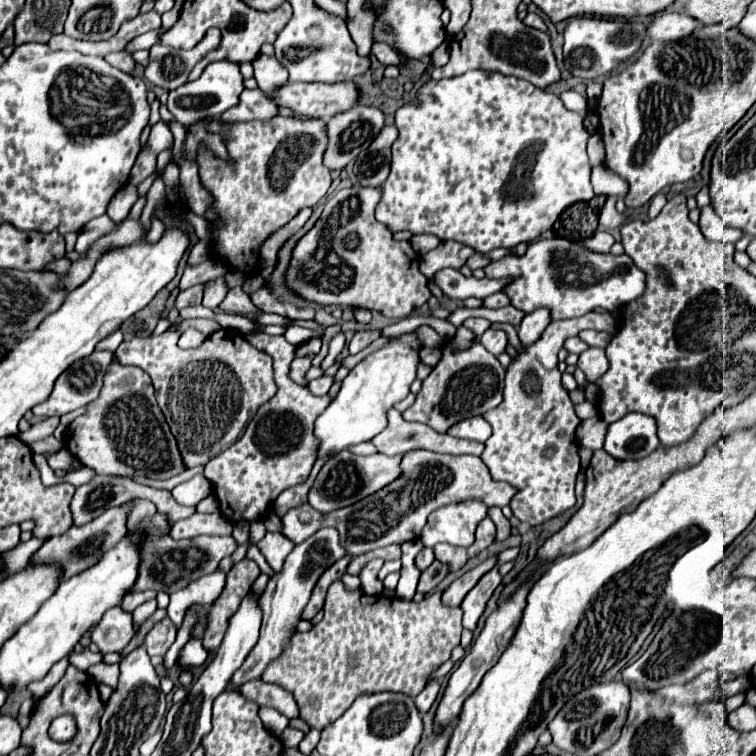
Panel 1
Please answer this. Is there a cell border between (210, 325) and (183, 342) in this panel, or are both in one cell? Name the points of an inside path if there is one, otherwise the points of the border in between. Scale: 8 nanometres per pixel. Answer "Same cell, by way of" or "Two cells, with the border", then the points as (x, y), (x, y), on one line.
Two cells, with the border (179, 333), (185, 332), (189, 327), (194, 327), (195, 329), (202, 331), (203, 335), (206, 336)

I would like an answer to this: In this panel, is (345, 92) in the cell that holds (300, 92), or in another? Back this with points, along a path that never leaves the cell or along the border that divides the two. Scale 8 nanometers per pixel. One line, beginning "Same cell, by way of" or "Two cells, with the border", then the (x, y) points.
Same cell, by way of (301, 94)

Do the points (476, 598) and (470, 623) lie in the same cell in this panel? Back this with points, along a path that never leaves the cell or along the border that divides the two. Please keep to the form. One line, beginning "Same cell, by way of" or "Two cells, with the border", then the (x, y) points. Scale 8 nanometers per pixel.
Same cell, by way of (470, 609)

